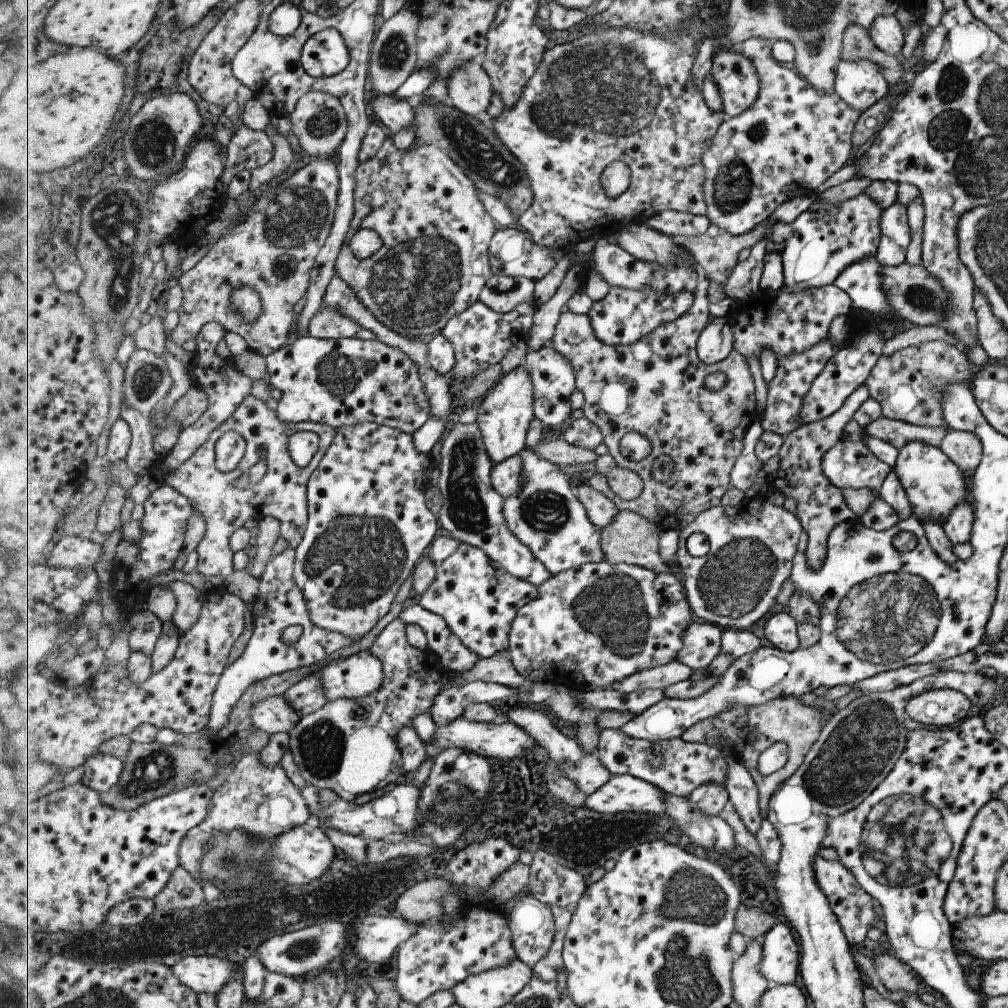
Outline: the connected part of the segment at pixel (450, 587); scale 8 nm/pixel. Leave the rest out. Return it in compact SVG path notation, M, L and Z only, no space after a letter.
M461 543L455 554L439 564L435 582L417 599L427 610L442 616L471 652L492 657L510 650L512 624L533 594L530 582L521 582L497 566L480 548Z

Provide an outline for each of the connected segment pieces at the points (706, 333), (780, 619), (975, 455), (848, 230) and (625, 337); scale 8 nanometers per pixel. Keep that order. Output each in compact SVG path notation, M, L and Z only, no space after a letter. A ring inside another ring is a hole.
M727 317L713 318L698 339L698 356L707 365L725 361L733 352L735 336Z
M785 612L773 613L764 624L764 636L773 646L782 651L795 651L799 648L799 634L796 632L797 622L792 615Z
M947 430L938 447L951 462L960 468L964 475L964 472L974 470L981 462L982 444L973 433Z
M864 192L841 203L829 204L824 200L816 200L811 203L790 224L792 228L791 235L784 241L785 282L782 290L786 293L794 293L812 288L827 287L833 284L850 264L873 257L880 237L878 220L881 211L881 208Z
M615 286L610 289L606 298L594 302L593 309L588 316L591 318L596 336L601 341L607 345L622 348L625 345L637 343L661 326L679 320L691 310L695 300L695 293L687 292L687 290L679 294L665 294L651 286L641 292Z

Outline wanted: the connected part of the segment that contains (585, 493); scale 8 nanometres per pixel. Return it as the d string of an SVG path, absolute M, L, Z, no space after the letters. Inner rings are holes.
M588 474L581 478L581 486L577 488L578 497L585 505L591 522L602 531L611 520L619 514L620 508L608 497L591 484Z

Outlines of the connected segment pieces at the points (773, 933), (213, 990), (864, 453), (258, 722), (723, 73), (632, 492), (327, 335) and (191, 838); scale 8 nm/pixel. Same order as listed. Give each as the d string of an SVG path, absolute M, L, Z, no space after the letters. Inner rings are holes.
M785 923L775 925L763 940L761 974L772 985L791 984L797 976L797 960L800 950Z
M193 955L175 964L172 970L183 984L193 988L198 994L205 992L217 996L240 967L242 968L237 961Z
M837 441L827 452L824 452L821 457L821 470L823 474L828 477L831 484L835 485L838 489L867 489L875 495L878 494L881 483L890 471L890 466L887 466L880 460L873 461L873 454L865 448L861 442L843 442ZM843 448L851 448L851 454L843 454Z
M285 696L261 700L252 712L253 724L269 735L289 733L303 718L301 712L297 712L297 708L293 708Z
M721 48L712 69L728 118L749 110L759 98L762 87L755 63L738 50Z
M609 453L605 454L605 456L597 457L597 460L595 460L595 468L597 475L607 476L609 486L623 500L635 500L645 490L641 476L637 472L633 472L633 470L618 466L617 462L615 462Z
M324 305L309 322L308 335L319 339L357 338L357 332L363 329L363 326L349 318L345 312L333 308L333 306Z
M253 753L246 755L245 757L241 758L238 762L235 763L235 767L231 774L226 778L226 780L215 789L214 796L213 796L213 804L211 804L211 810L209 810L209 816L208 818L205 818L199 826L196 828L193 828L191 832L189 832L188 836L185 836L184 843L181 844L180 848L180 858L181 858L181 864L180 866L182 868L185 868L197 881L200 881L201 879L201 860L203 860L203 854L205 854L205 850L209 848L209 842L211 842L211 836L213 836L213 832L233 832L233 830L243 830L243 832L247 832L249 835L257 836L260 840L262 840L265 843L265 846L267 846L267 849L270 849L270 845L266 845L266 842L271 842L272 840L275 840L277 836L280 836L281 833L287 832L287 830L292 830L295 826L302 826L308 823L311 823L313 819L311 818L311 812L310 808L307 805L307 802L305 801L305 798L301 795L301 792L299 791L299 788L291 782L291 780L287 777L287 774L285 773L285 770L281 766L267 766L267 764L263 764L261 762L261 754L260 753Z

